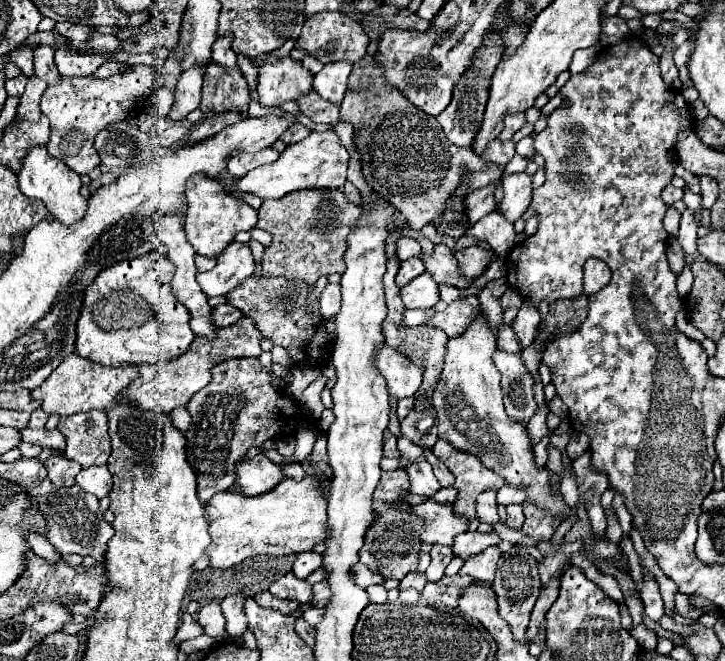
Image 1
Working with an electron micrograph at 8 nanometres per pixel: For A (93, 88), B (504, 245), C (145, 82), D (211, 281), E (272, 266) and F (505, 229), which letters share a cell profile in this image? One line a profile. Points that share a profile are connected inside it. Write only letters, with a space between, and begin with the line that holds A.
A C
B F
D
E

